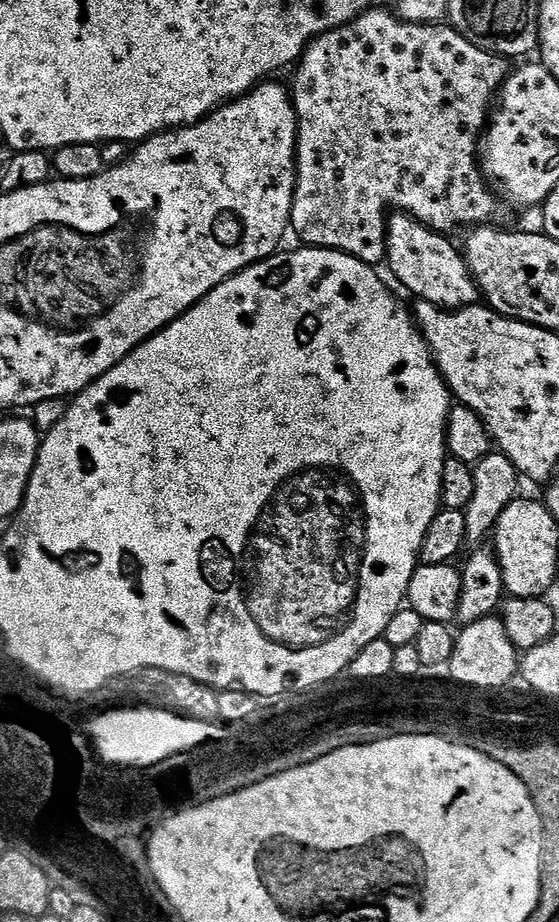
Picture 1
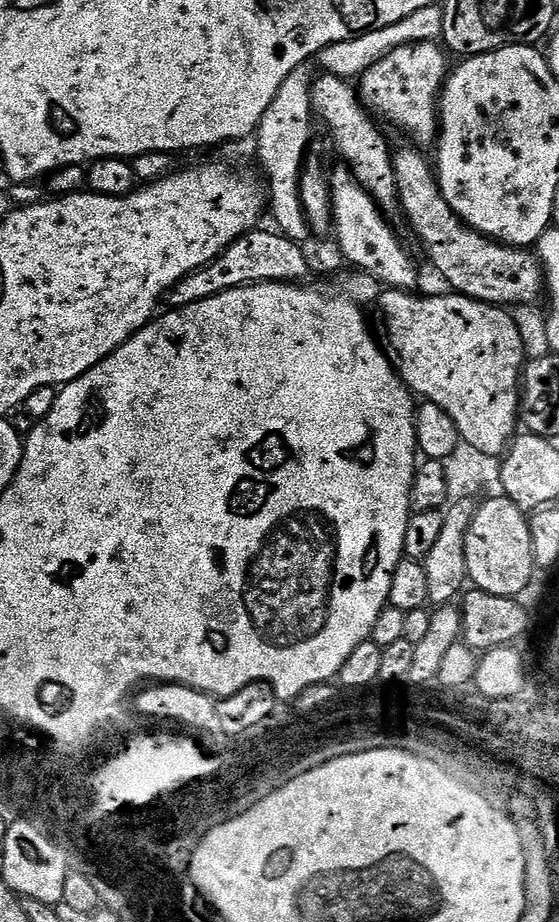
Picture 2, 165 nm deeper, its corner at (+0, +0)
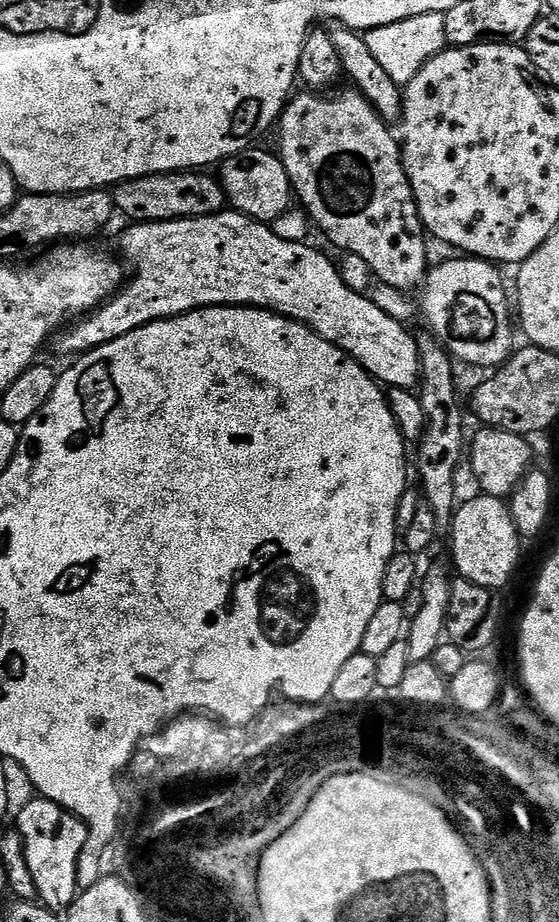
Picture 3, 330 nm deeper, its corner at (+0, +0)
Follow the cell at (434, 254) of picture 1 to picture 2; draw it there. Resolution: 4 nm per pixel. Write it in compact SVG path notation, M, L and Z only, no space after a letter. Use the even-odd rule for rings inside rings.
M329 72L317 75L312 81L312 115L328 127L336 148L345 156L347 167L352 169L356 182L365 188L380 207L381 213L397 211L398 182L392 165L393 153L388 152L388 140L380 133L377 121L364 108L357 91L347 79Z

